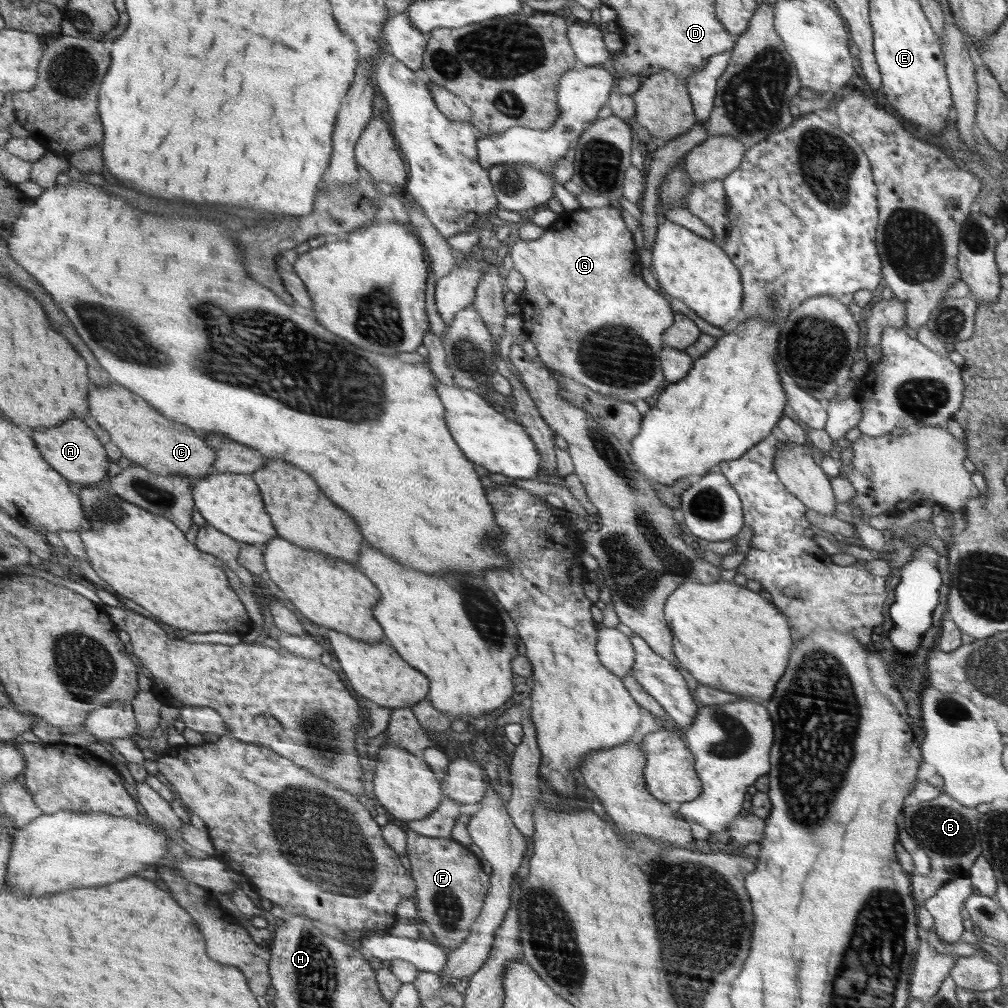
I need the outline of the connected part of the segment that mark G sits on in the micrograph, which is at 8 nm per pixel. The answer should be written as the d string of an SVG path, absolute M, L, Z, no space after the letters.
M611 205L602 208L576 209L575 211L564 211L558 215L558 219L545 229L545 233L536 240L518 240L509 250L506 262L509 266L516 269L525 280L525 289L519 296L518 304L521 307L523 320L523 333L527 335L528 340L532 341L537 350L537 357L543 361L546 367L558 375L570 377L570 379L587 385L588 388L603 394L605 396L615 397L617 400L635 403L644 400L648 396L652 396L658 386L664 382L662 378L662 340L658 340L667 328L672 326L675 320L672 320L672 310L670 304L662 298L662 294L656 294L648 284L644 284L644 280L640 278L640 262L638 262L638 254L634 248L634 240L632 240L632 232L628 232L628 228L624 226L624 220L620 216L620 211Z

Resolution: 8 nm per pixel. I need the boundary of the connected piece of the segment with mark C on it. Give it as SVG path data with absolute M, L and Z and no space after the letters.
M114 382L114 385L100 387L100 390L92 392L90 410L90 415L100 422L104 429L110 431L112 441L133 463L145 466L162 476L174 474L192 477L195 480L214 471L216 455L204 435L186 424L164 416L164 413L152 407L150 402L124 385Z

